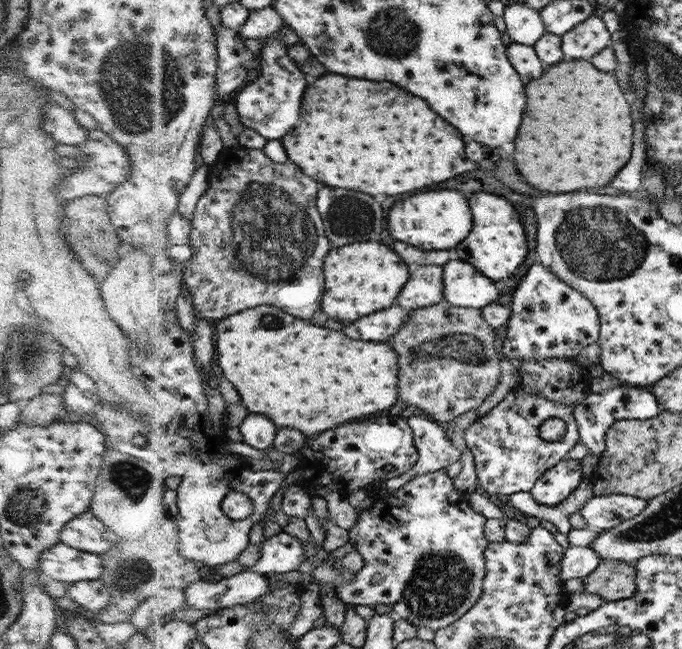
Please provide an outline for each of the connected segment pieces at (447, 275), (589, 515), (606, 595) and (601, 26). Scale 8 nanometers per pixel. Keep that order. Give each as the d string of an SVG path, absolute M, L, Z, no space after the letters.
M456 259L447 262L444 268L443 296L452 306L482 310L498 298L494 281L476 270L472 263Z
M630 495L592 497L580 510L589 527L611 529L641 513L649 501Z
M602 559L598 568L583 579L582 591L601 596L605 602L614 602L635 596L637 578L634 564Z
M598 13L583 20L561 36L565 61L594 57L609 46L610 34L611 31Z

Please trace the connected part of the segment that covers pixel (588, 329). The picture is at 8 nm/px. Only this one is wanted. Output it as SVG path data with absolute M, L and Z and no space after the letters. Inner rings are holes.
M534 263L522 276L511 300L511 315L501 353L517 360L575 358L586 346L599 341L601 321L591 299L568 286L543 263Z

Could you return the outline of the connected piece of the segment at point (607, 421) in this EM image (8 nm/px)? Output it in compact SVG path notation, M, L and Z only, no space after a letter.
M623 384L620 387L610 388L604 393L590 392L580 404L575 406L575 419L579 423L579 440L588 446L592 454L600 456L605 449L605 434L609 426L620 419L648 420L658 416L660 410L660 406L647 388Z

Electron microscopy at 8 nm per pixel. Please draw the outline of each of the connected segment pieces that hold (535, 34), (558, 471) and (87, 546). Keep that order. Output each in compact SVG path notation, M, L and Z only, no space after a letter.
M524 3L508 5L503 18L507 26L507 33L514 43L534 46L547 32L539 10Z
M566 456L548 469L530 490L533 499L544 506L558 506L566 500L583 479L580 461Z
M90 510L67 522L60 533L60 541L64 544L100 556L110 550L117 539L117 534Z

